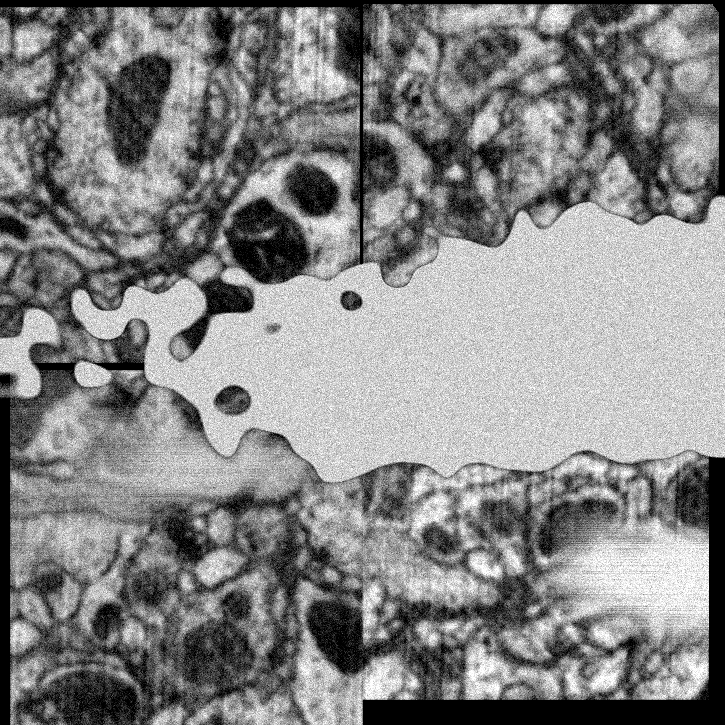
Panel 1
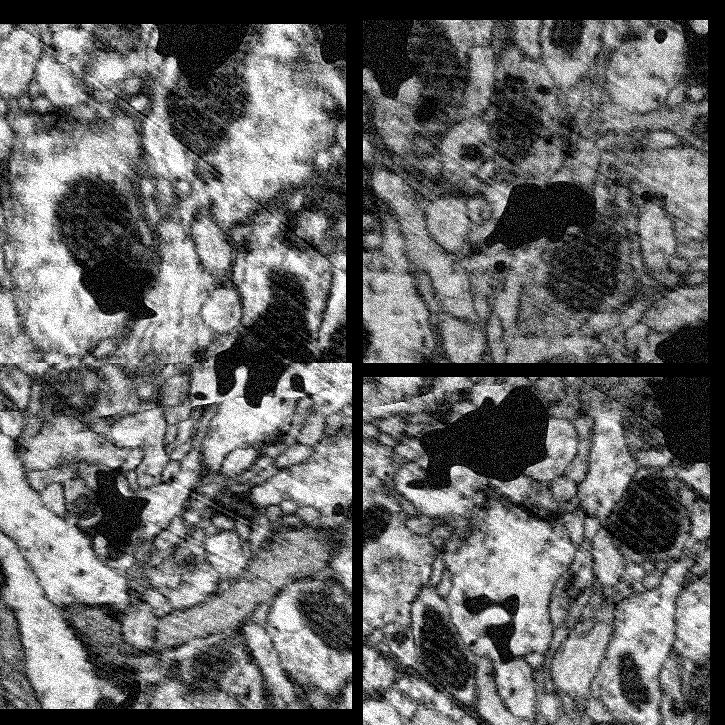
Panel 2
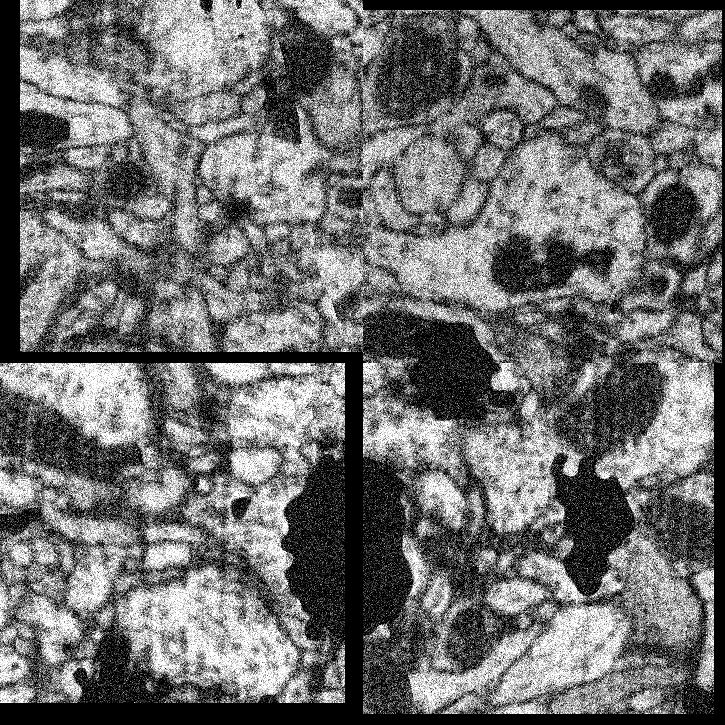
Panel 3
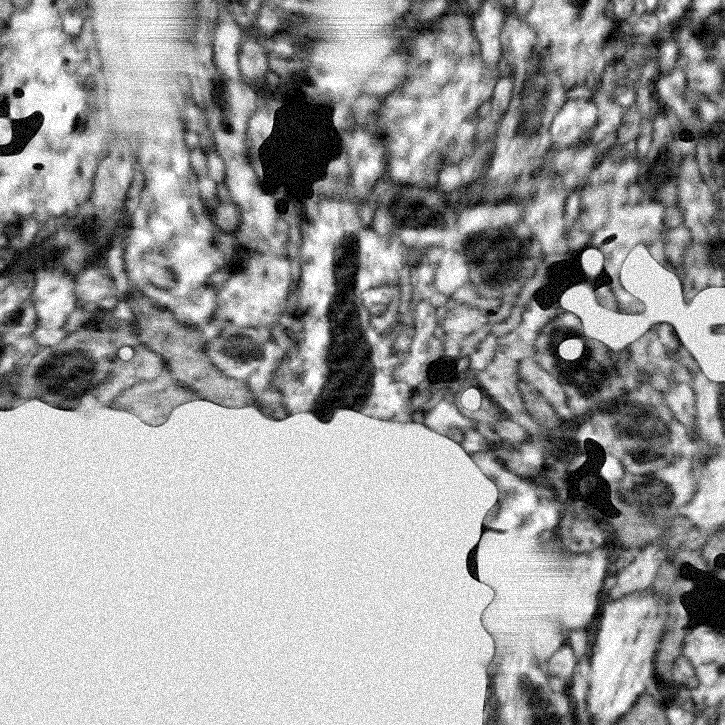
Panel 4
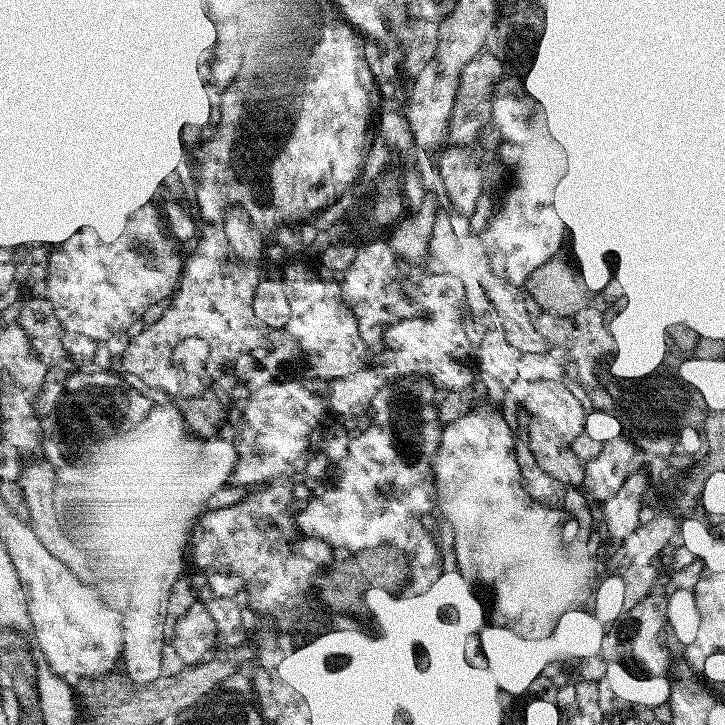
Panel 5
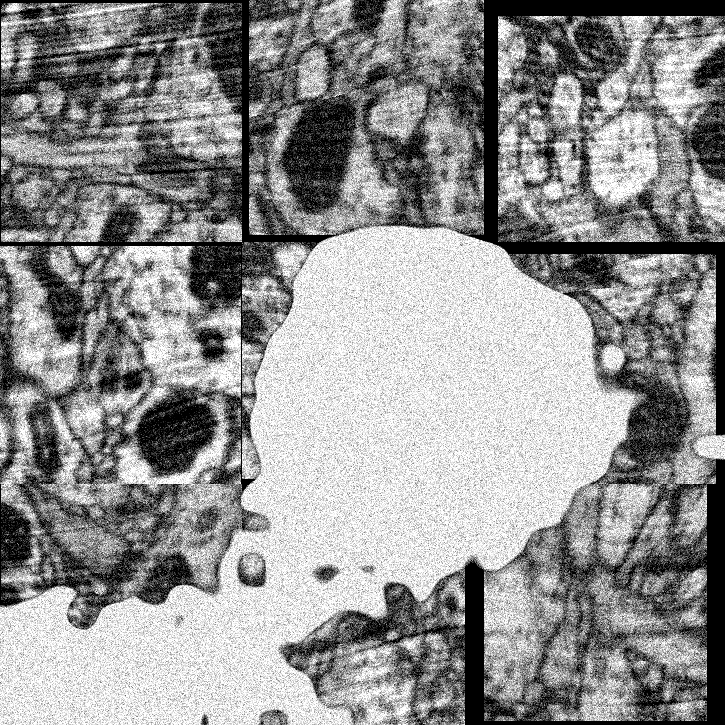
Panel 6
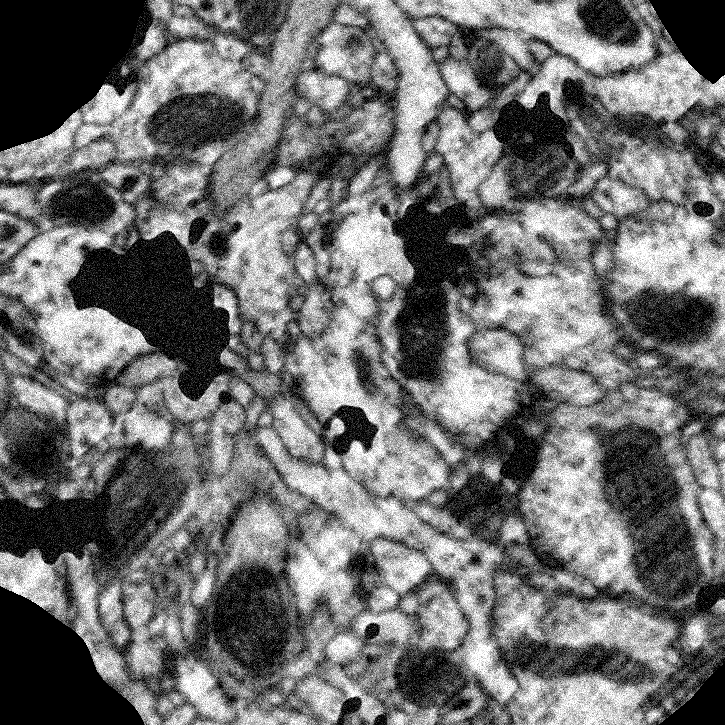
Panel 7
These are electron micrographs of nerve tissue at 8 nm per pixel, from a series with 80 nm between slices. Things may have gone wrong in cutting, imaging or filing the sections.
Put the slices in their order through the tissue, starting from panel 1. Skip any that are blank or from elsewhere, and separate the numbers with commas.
1, 4, 6, 3, 5, 7, 2

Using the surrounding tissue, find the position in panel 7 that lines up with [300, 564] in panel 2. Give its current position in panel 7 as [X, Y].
[246, 138]

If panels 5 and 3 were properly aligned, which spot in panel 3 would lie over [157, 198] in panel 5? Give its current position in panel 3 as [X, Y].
[144, 570]

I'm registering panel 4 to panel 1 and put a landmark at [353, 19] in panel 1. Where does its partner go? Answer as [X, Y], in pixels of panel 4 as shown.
[362, 387]

